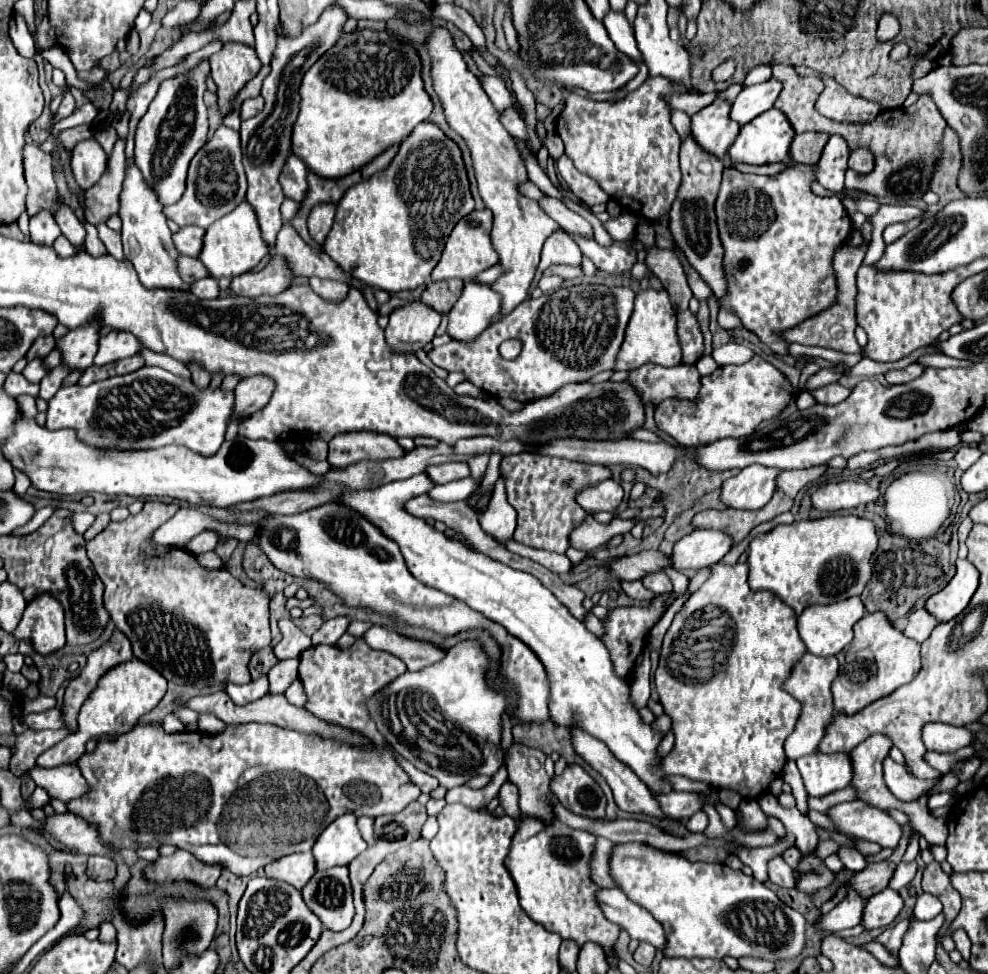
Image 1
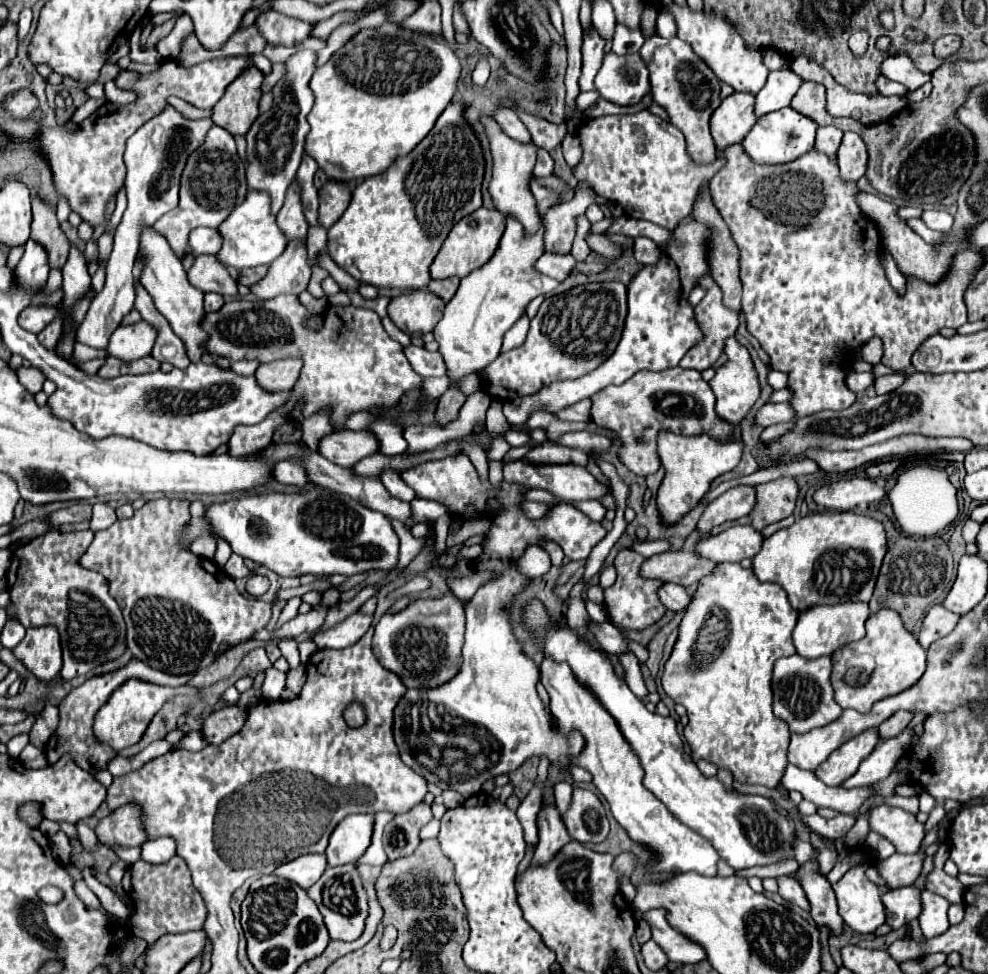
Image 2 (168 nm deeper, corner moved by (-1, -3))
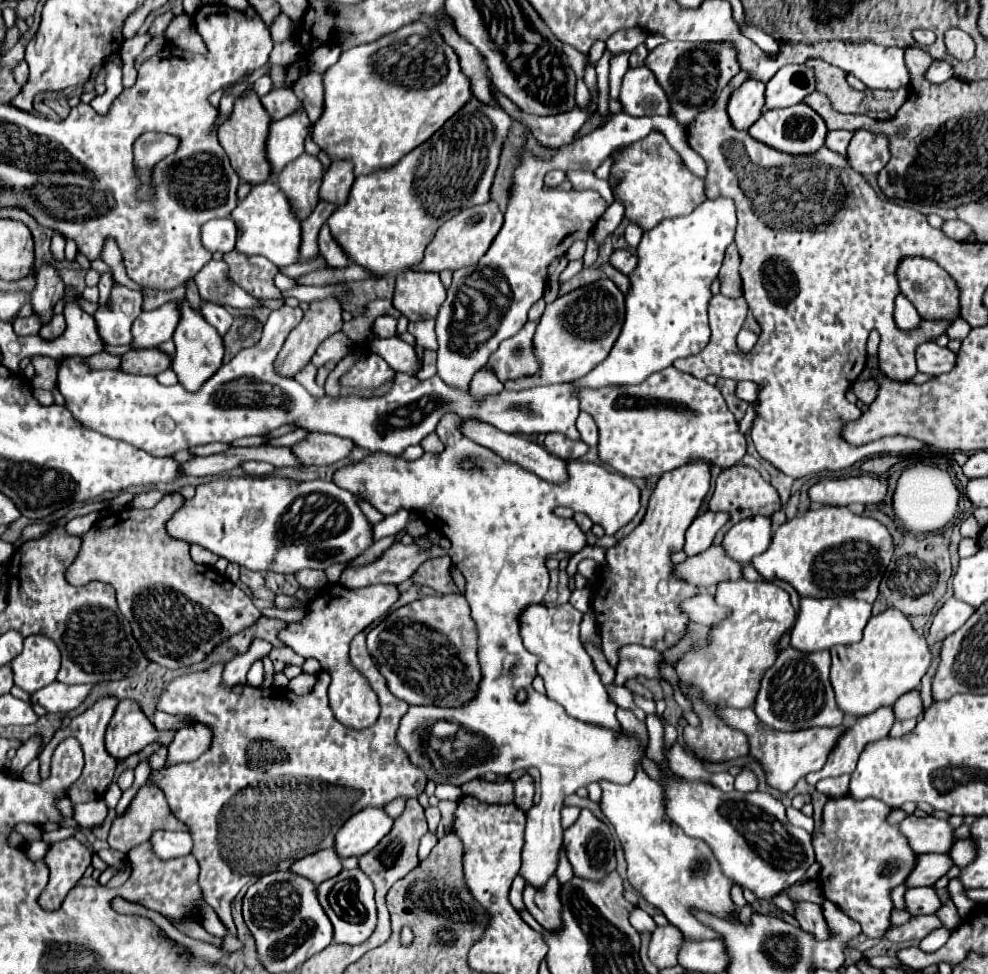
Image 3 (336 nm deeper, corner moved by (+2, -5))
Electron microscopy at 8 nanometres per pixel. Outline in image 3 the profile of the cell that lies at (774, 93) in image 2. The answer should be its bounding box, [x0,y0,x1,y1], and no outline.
[765,65,815,109]

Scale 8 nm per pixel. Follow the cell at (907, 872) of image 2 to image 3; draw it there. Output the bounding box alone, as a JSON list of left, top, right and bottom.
[905,855,951,887]

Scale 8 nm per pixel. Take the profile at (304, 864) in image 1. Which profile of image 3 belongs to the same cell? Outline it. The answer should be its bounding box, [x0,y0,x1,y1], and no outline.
[291,847,341,885]

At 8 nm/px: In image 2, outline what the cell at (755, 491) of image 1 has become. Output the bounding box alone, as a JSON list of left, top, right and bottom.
[696,485,756,537]

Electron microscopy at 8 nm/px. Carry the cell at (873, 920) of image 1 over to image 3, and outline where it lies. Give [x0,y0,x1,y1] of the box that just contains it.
[905,887,941,917]

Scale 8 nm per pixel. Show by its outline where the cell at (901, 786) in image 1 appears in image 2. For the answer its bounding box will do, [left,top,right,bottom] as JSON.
[842,729,913,789]

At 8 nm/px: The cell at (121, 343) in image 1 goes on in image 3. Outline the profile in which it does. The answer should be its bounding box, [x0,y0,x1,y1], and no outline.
[131,303,179,349]

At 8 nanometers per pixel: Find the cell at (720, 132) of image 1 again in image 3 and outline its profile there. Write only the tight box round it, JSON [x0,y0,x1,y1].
[727,81,763,129]

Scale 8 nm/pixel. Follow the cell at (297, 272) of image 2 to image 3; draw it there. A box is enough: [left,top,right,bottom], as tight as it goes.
[299,201,335,263]

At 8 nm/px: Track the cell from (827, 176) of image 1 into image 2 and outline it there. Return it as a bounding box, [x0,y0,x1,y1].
[838,133,868,181]

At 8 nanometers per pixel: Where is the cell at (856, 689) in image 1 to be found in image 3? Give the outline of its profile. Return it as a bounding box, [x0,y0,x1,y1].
[831,609,931,717]

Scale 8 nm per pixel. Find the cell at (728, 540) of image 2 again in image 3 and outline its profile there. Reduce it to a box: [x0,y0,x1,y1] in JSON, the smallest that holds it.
[721,517,771,563]

